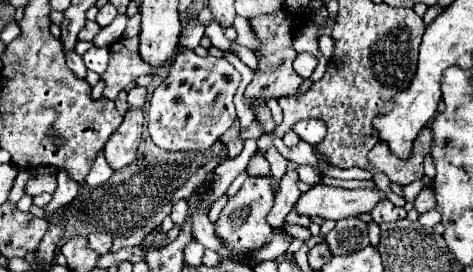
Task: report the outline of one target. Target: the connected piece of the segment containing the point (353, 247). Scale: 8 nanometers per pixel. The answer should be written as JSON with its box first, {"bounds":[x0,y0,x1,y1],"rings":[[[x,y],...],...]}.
{"bounds":[325,217,369,255],"rings":[[[359,217],[339,219],[335,229],[325,237],[333,255],[349,255],[361,251],[369,245],[367,239],[367,223]]]}

